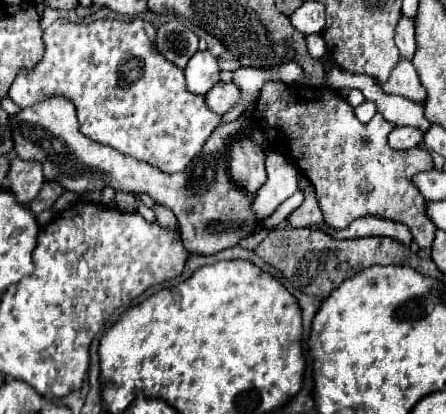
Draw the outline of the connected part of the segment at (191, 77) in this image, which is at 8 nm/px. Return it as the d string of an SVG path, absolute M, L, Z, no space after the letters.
M197 50L185 66L185 86L191 94L207 94L219 82L217 58L207 50Z

